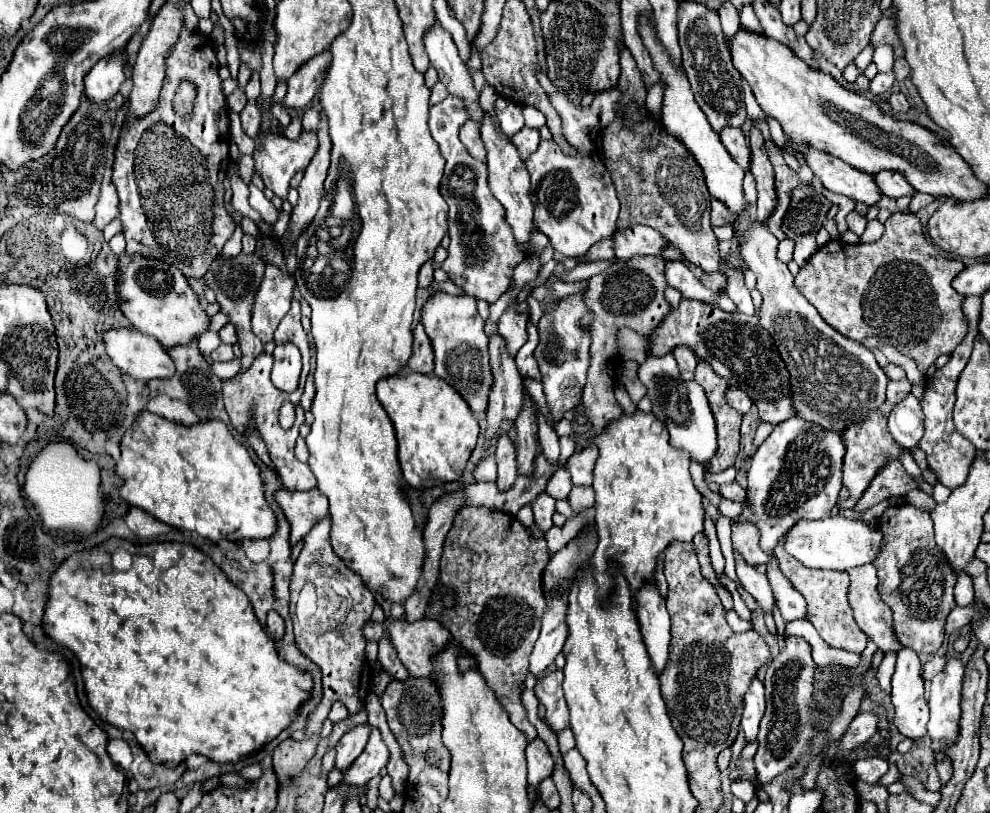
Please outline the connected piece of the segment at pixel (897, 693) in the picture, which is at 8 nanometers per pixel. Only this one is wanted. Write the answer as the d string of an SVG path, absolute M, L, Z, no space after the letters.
M902 648L896 658L896 672L892 676L892 704L894 726L910 740L922 740L928 724L928 704L924 698L924 682L920 660L914 650Z

